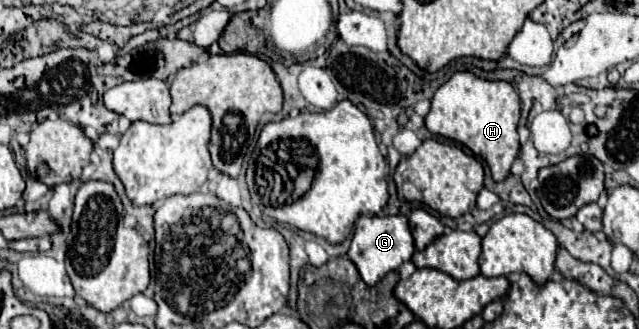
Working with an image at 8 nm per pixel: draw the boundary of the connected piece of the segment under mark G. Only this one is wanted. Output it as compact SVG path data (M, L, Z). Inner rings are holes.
M361 216L355 222L355 232L347 258L357 266L363 282L367 286L375 286L387 272L397 270L403 262L409 262L413 252L415 244L405 216Z

